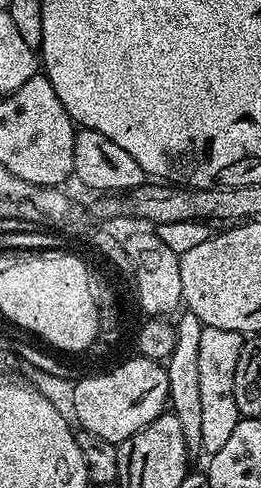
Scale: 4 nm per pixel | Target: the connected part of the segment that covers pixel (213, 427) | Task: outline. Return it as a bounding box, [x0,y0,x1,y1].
[200,327,243,455]

